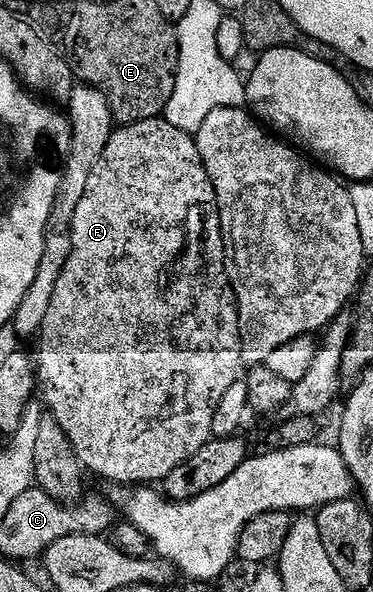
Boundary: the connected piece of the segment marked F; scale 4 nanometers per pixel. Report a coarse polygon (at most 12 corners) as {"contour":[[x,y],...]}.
{"contour":[[193,134],[86,179],[38,389],[89,474],[213,440],[240,311]]}

